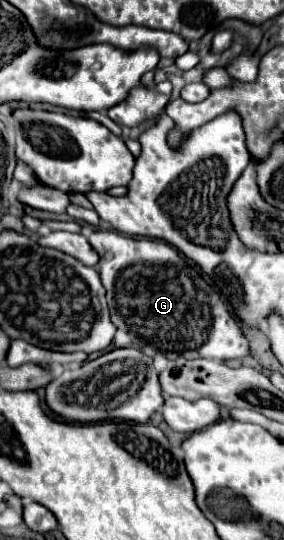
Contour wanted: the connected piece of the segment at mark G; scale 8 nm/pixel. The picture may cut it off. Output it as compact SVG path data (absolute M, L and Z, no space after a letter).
M94 231L88 241L100 255L98 269L102 285L106 287L112 323L120 331L126 331L140 349L150 347L168 359L206 357L226 361L248 355L248 341L240 331L240 321L230 313L230 307L222 301L218 289L214 289L194 267L184 263L184 255L178 249L160 239L134 239L118 231Z

